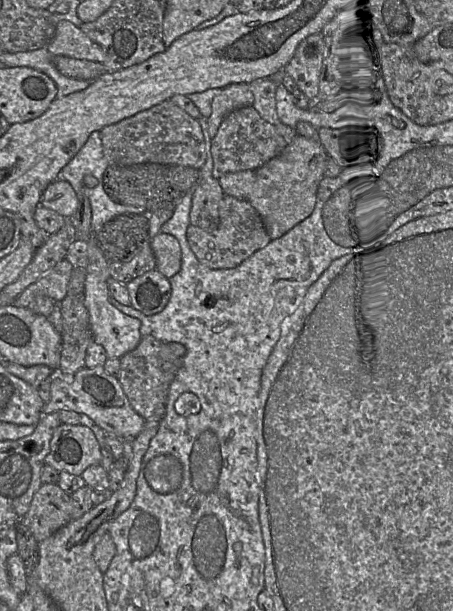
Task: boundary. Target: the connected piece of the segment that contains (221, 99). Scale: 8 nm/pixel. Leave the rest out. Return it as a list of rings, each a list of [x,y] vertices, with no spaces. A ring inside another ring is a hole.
[[[233,83],[224,87],[212,100],[212,112],[207,117],[208,133],[215,137],[222,120],[232,111],[253,104],[254,96],[247,83]]]

